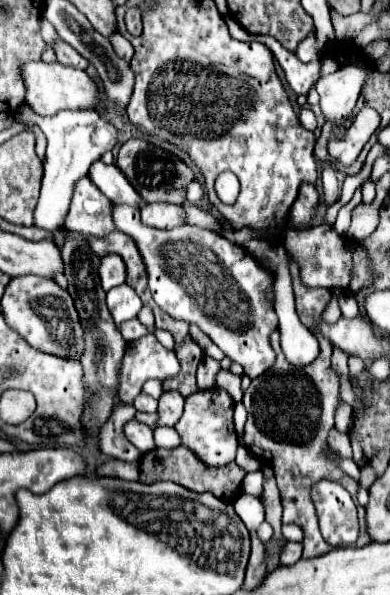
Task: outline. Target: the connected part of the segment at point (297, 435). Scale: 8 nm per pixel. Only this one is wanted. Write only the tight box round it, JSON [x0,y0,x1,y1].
[243,253,359,559]

